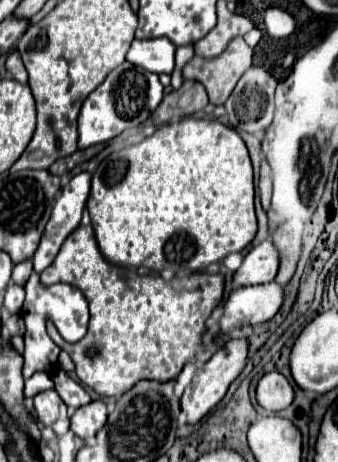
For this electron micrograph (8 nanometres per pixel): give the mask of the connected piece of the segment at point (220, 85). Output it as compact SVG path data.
M242 36L230 40L226 50L216 58L194 56L184 68L184 80L198 80L204 84L210 104L220 106L232 94L240 76L252 66L252 48Z

